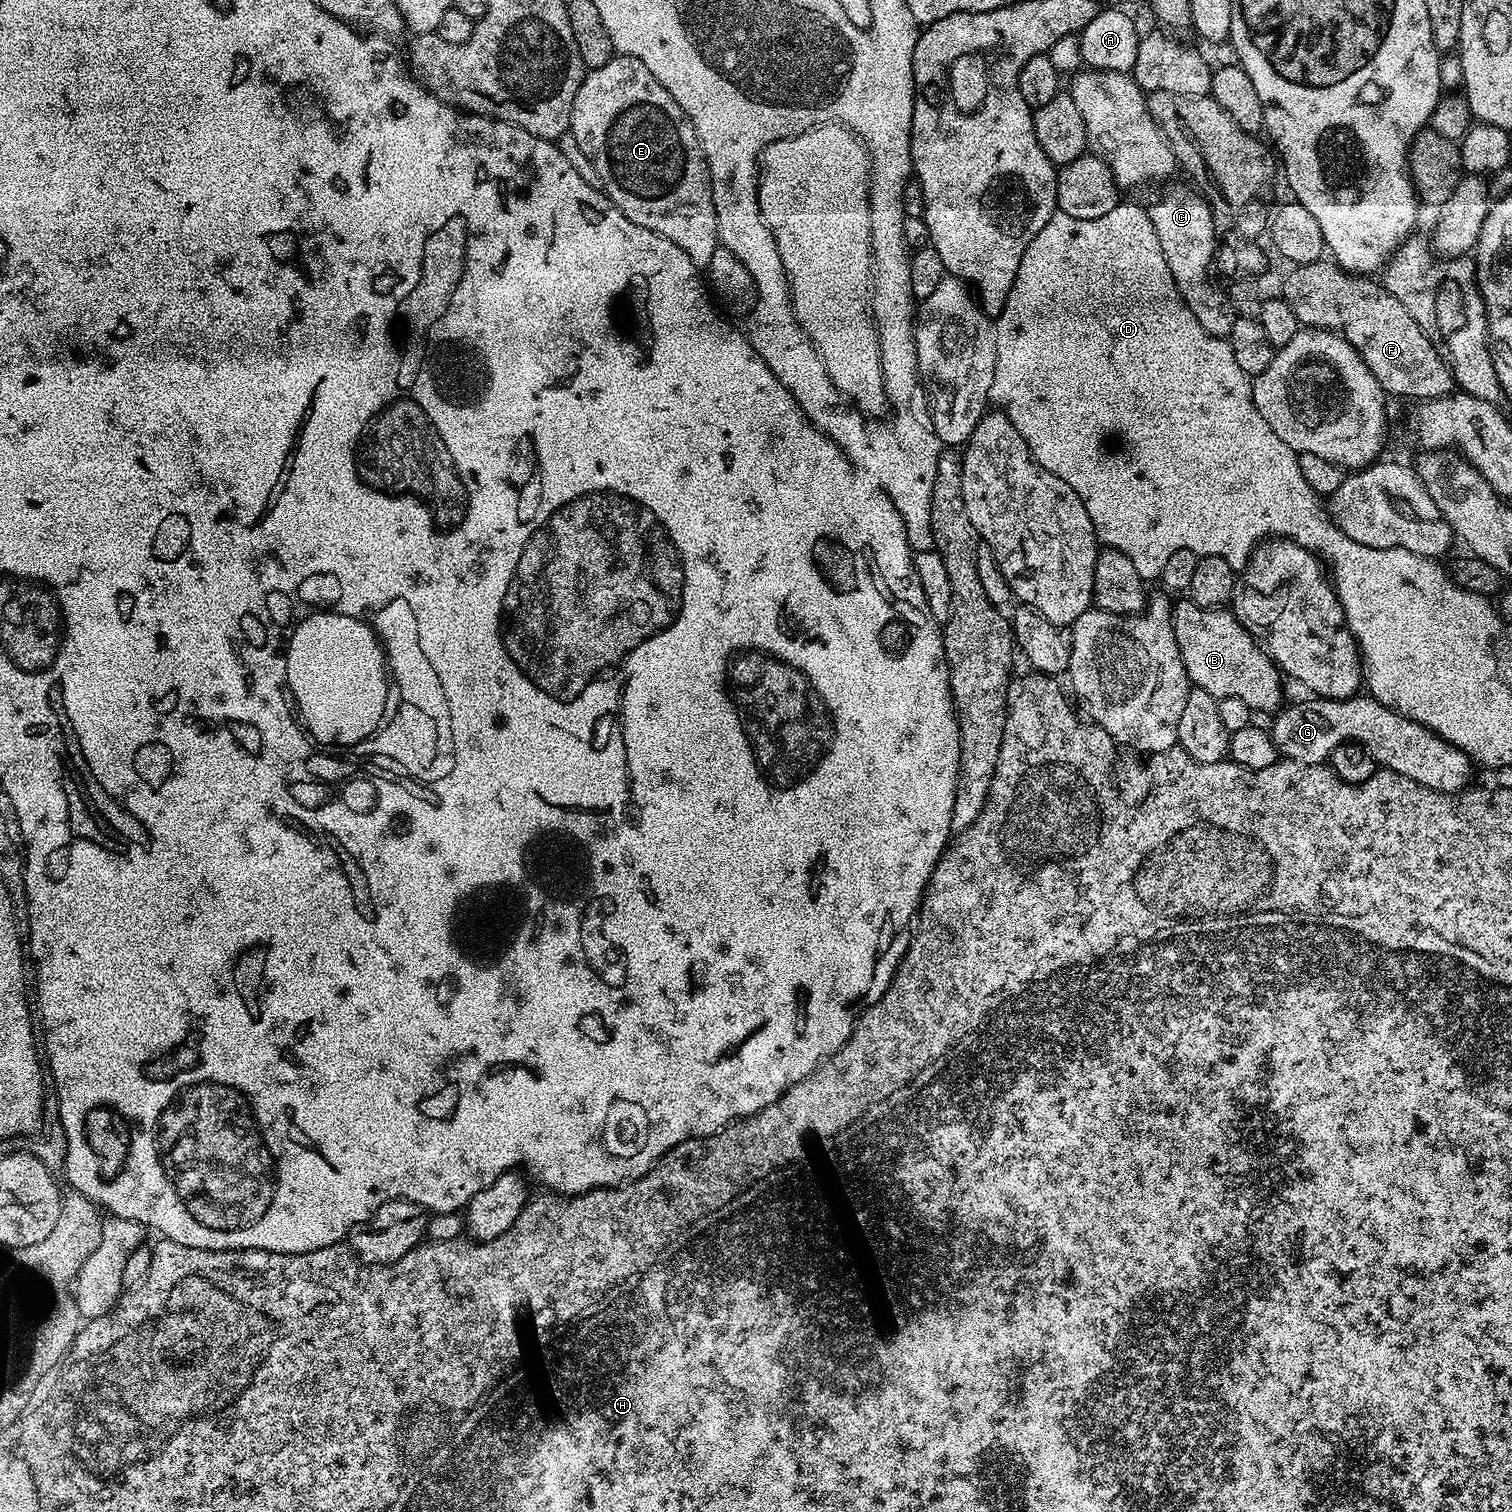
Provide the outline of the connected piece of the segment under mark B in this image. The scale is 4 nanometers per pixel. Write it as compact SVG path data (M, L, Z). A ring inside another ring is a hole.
M1180 598L1175 601L1172 609L1172 625L1188 679L1195 687L1206 690L1206 694L1216 697L1217 700L1235 696L1242 698L1242 702L1246 702L1246 706L1250 706L1256 714L1260 712L1275 714L1281 711L1285 703L1283 684L1285 681L1282 679L1282 673L1257 640L1241 626L1231 610L1225 610L1223 607L1203 608L1192 600Z

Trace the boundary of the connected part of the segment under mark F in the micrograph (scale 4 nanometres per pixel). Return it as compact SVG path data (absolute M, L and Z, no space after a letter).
M1317 262L1315 264L1302 264L1291 269L1292 273L1284 280L1283 299L1294 310L1301 325L1305 329L1319 328L1326 332L1337 332L1343 336L1350 346L1364 361L1378 380L1385 393L1396 396L1413 396L1416 402L1436 400L1442 396L1449 395L1453 391L1454 381L1452 369L1448 367L1448 361L1442 355L1441 349L1437 347L1432 339L1418 326L1414 318L1410 318L1410 310L1394 298L1384 289L1383 283L1374 281L1372 278L1363 278L1361 275L1344 271L1335 263Z

